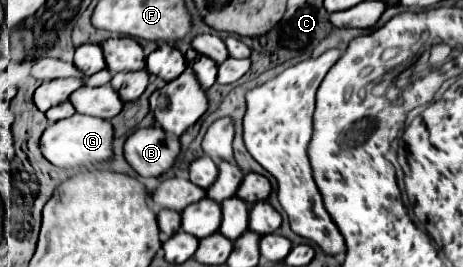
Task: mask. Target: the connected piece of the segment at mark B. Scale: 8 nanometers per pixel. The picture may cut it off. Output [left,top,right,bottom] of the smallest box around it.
[125,126,179,176]

